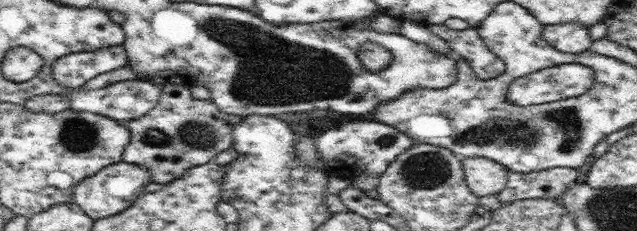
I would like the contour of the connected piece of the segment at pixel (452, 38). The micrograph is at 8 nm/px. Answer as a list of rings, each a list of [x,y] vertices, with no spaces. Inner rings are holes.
[[[428,25],[426,29],[434,36],[445,39],[459,55],[459,59],[463,60],[480,79],[489,80],[504,73],[504,61],[492,53],[486,42],[478,35],[476,27],[454,31],[446,25]]]

